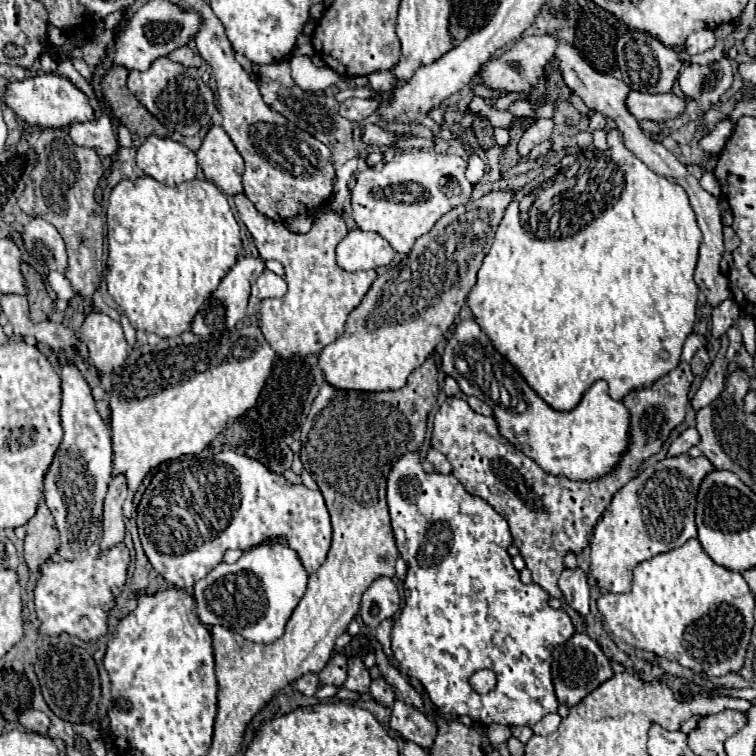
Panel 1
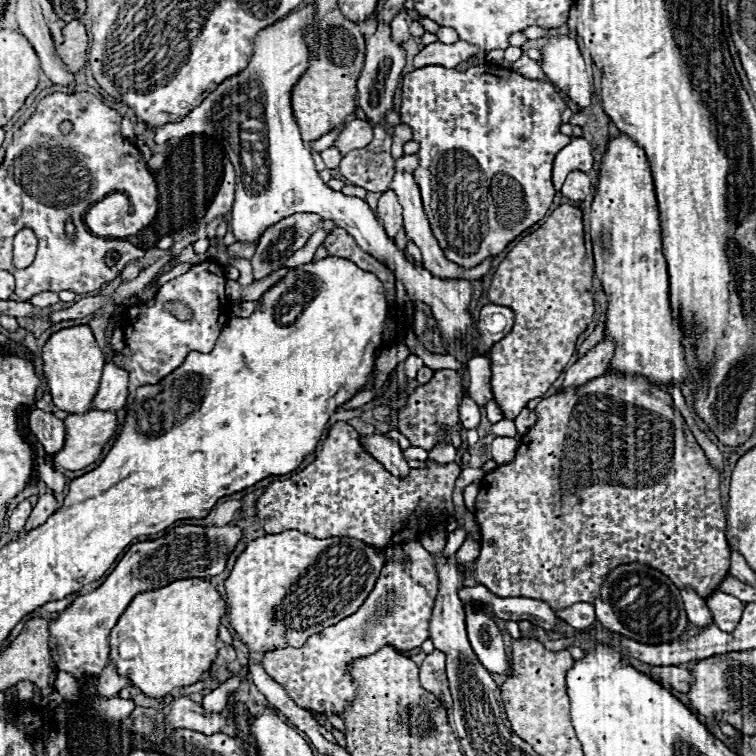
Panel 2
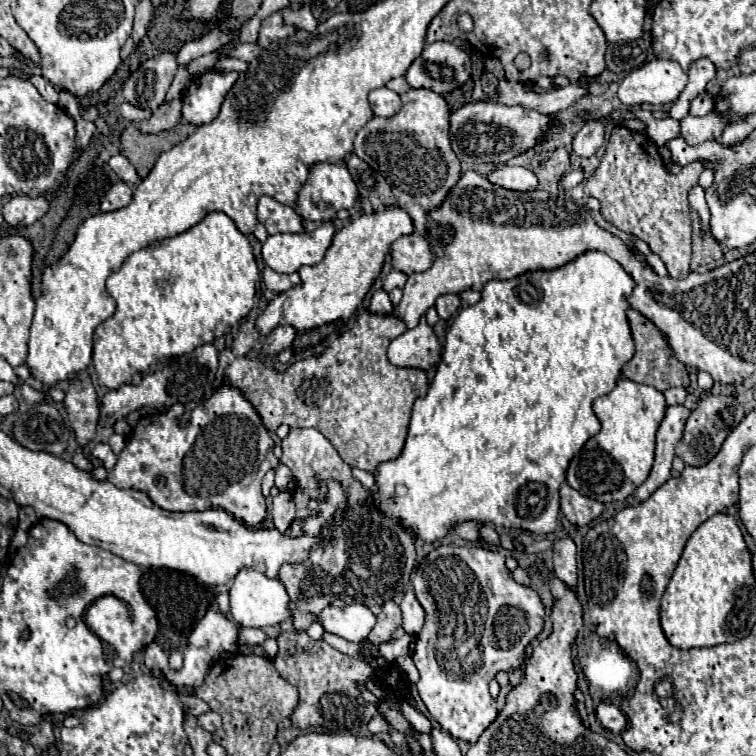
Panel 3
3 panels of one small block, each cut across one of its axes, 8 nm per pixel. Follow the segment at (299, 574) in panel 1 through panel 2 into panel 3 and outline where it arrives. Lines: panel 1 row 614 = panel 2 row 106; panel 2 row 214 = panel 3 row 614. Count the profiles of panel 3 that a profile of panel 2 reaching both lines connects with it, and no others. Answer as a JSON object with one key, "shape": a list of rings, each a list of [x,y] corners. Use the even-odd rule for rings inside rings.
{"shape":[[[242,568],[234,584],[230,586],[230,612],[232,618],[244,626],[244,628],[264,628],[272,624],[280,624],[284,620],[290,620],[290,610],[288,610],[290,596],[286,594],[282,582],[278,578],[266,578],[254,568]],[[348,604],[342,608],[326,606],[320,612],[318,622],[332,634],[338,634],[350,642],[360,642],[372,632],[376,616],[364,604]]]}

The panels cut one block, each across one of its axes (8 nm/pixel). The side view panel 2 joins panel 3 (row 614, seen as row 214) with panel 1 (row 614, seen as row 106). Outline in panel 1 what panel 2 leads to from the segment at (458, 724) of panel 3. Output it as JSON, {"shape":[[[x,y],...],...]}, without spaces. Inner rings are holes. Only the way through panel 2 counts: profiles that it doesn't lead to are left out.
{"shape":[[[404,454],[392,468],[390,476],[388,476],[388,506],[390,506],[390,518],[392,518],[392,530],[396,536],[396,546],[400,556],[404,558],[406,566],[408,566],[408,574],[404,580],[404,608],[398,616],[398,620],[394,622],[390,640],[392,640],[392,652],[398,664],[398,670],[410,678],[416,678],[422,682],[424,690],[428,692],[432,704],[442,712],[442,714],[450,714],[450,716],[470,716],[474,722],[482,724],[482,726],[490,726],[490,724],[506,724],[506,726],[534,726],[538,720],[542,720],[546,714],[556,712],[558,710],[558,700],[554,694],[554,684],[552,684],[552,650],[570,640],[570,636],[574,634],[574,626],[568,618],[568,614],[562,610],[554,610],[548,606],[550,594],[544,592],[544,588],[540,588],[538,584],[530,582],[530,584],[522,584],[518,570],[512,564],[512,558],[508,554],[508,546],[512,544],[512,534],[508,528],[508,522],[482,498],[472,496],[464,490],[464,486],[452,476],[444,476],[438,472],[426,474],[422,470],[420,458],[418,454]],[[478,670],[492,670],[496,674],[496,686],[488,692],[488,694],[478,694],[472,686],[470,686],[470,676]]]}

